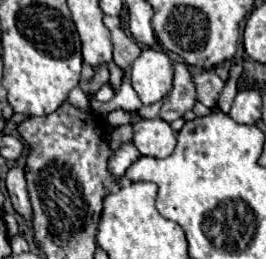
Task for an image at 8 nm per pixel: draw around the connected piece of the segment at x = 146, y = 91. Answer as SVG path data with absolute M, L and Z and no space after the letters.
M145 48L131 66L131 84L145 106L167 96L173 88L173 62L169 54Z

